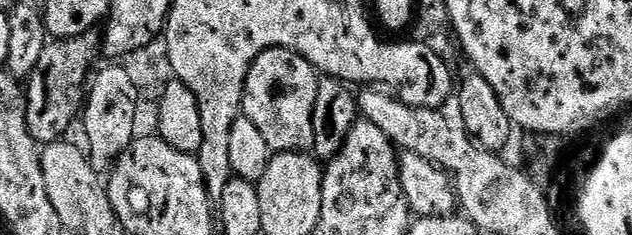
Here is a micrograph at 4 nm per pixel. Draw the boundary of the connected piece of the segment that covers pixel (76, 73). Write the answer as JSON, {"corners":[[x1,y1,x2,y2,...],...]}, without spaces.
{"corners":[[94,31,79,37,54,39,44,47,44,55,40,55,40,63,36,71,24,85,26,122,39,146,43,147,54,141,63,140,69,134,66,132,69,131,70,124,77,117,79,120,84,109,88,82,95,68,94,60,97,57,100,57,100,37]]}

